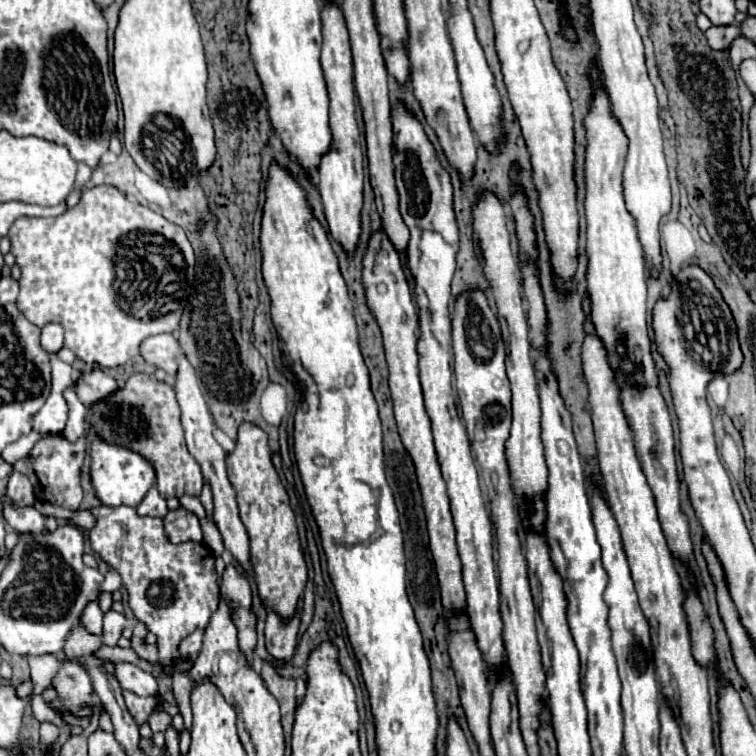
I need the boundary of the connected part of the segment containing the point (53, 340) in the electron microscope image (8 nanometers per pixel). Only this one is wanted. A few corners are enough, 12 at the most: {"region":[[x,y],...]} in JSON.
{"region":[[56,323],[42,327],[42,349],[58,353],[64,345],[64,329]]}

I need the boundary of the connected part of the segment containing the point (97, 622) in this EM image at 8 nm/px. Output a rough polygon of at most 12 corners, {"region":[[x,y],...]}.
{"region":[[86,607],[80,621],[88,633],[102,633],[102,611]]}

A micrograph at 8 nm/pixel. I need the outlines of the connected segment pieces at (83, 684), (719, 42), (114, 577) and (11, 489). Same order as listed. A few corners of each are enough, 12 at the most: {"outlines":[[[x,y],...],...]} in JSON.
{"outlines":[[[66,663],[52,685],[52,709],[92,715],[92,683],[84,667]],[[734,25],[710,27],[706,41],[712,49],[724,51],[740,35]],[[112,569],[106,573],[102,591],[120,589],[120,575]],[[16,469],[6,491],[16,505],[36,503],[30,479]]]}

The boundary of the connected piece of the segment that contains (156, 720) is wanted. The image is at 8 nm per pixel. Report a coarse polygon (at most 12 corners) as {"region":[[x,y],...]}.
{"region":[[152,713],[148,725],[154,733],[172,725],[168,713]]}

